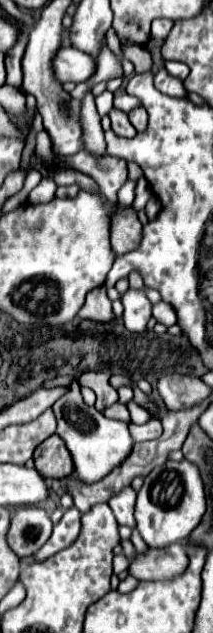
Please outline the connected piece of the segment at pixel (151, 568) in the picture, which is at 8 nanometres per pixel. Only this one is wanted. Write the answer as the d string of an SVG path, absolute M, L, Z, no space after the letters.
M172 543L172 547L148 549L146 553L136 553L136 557L128 565L128 573L140 581L152 579L172 579L184 573L188 565L186 551L180 543Z

